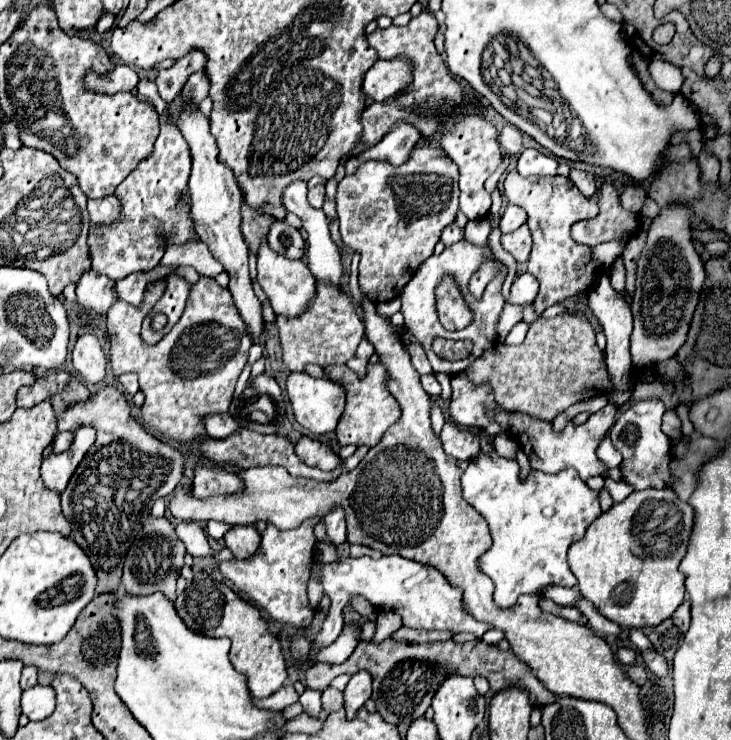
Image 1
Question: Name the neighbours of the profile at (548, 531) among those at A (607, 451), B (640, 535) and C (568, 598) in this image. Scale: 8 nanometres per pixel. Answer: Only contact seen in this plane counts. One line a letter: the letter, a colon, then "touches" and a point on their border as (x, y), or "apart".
A: apart
B: touches (575, 542)
C: touches (557, 585)

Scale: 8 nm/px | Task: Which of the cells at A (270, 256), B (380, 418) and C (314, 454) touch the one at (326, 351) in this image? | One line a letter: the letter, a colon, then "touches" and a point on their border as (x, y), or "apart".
A: touches (305, 308)
B: touches (335, 364)
C: apart

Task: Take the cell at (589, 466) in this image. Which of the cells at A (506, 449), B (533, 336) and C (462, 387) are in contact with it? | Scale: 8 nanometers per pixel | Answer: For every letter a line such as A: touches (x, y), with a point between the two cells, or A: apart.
A: touches (515, 438)
B: touches (526, 413)
C: touches (492, 410)

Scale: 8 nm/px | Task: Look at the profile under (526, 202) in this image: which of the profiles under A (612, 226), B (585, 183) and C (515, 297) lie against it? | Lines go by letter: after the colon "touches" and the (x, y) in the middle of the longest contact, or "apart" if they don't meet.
A: touches (584, 220)
B: touches (579, 189)
C: touches (538, 284)

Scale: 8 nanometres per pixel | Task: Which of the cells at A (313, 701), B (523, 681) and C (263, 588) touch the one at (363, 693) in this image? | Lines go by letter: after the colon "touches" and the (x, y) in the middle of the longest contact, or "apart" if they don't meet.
A: apart
B: touches (371, 677)
C: apart

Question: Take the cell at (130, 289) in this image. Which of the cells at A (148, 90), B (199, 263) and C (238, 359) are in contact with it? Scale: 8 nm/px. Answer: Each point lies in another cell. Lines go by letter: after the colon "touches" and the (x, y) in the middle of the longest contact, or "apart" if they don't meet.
A: touches (136, 272)
B: touches (168, 265)
C: touches (132, 303)

